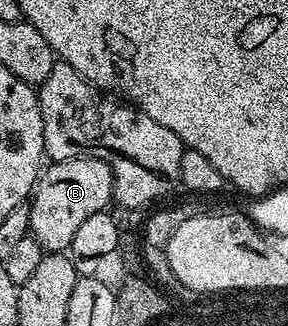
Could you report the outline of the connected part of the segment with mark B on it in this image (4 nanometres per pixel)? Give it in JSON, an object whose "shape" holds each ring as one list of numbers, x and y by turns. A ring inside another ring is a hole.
{"shape":[[73,157,47,164,28,202,29,236,36,238,43,250,52,253,69,250,72,235,76,235,80,223,84,223,84,219,89,219,91,215,103,212,111,204,113,195,114,176,108,163,100,159]]}

